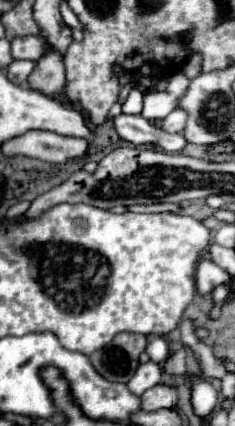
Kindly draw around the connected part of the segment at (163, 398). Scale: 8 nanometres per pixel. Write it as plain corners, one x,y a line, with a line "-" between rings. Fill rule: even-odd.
169,384
153,386
151,390
145,390
141,396
141,410
161,410
161,408
173,408
177,404
177,388

